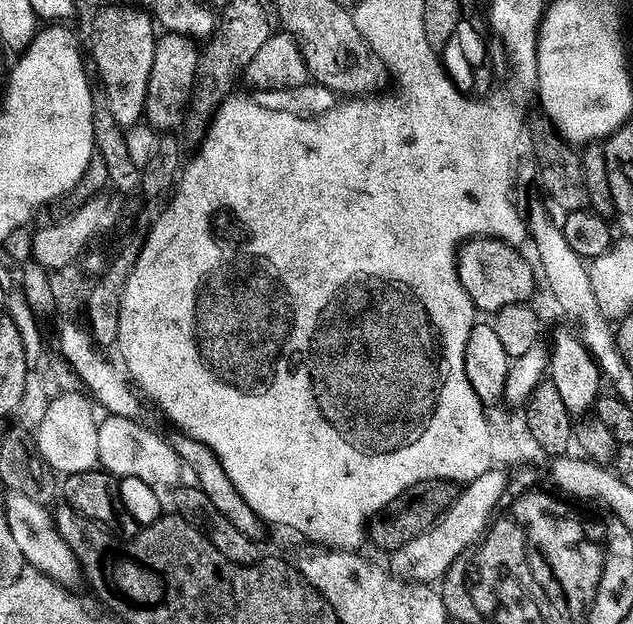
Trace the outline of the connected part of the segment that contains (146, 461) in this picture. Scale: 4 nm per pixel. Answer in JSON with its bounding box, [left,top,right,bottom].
[97,415,183,491]

